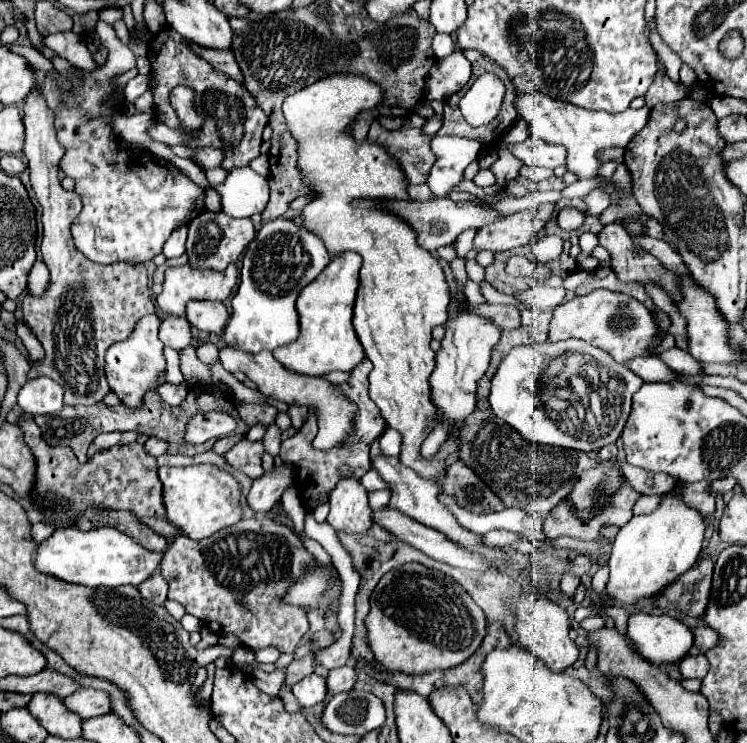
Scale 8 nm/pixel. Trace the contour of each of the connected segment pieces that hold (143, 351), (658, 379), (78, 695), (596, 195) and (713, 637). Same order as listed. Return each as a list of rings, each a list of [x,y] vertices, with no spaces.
[[[147,315],[137,323],[133,335],[127,341],[111,345],[105,353],[107,383],[121,397],[121,401],[127,407],[139,407],[143,393],[149,391],[149,389],[155,389],[153,383],[155,383],[159,371],[165,369],[163,343],[157,337],[157,331],[159,331],[159,317],[157,315]]]
[[[657,355],[637,357],[635,361],[627,363],[627,367],[639,377],[643,377],[643,381],[647,383],[673,383],[679,379],[679,375],[673,369],[669,369]]]
[[[81,687],[65,699],[65,705],[71,711],[75,711],[81,719],[89,719],[111,711],[111,695],[93,687]]]
[[[594,189],[583,197],[588,213],[593,216],[600,215],[609,206],[609,196],[605,191]]]
[[[693,627],[693,637],[695,643],[689,651],[691,655],[703,655],[719,643],[719,633],[715,633],[715,629],[711,627]]]

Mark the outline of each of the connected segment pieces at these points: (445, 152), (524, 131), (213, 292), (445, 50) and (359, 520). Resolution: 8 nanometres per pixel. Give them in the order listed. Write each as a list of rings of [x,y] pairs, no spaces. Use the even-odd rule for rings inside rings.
[[[435,135],[431,139],[431,151],[437,161],[429,173],[427,185],[433,195],[447,197],[451,189],[463,179],[465,167],[481,153],[481,141],[469,137]]]
[[[523,120],[516,121],[503,134],[503,140],[508,143],[523,142],[529,137],[528,126]]]
[[[235,263],[227,265],[225,271],[213,271],[213,269],[195,269],[193,265],[181,265],[181,267],[167,267],[165,271],[165,283],[163,293],[157,295],[157,307],[167,311],[169,315],[183,315],[185,305],[189,299],[207,299],[207,301],[225,301],[233,287],[237,283],[237,267]]]
[[[435,35],[433,37],[433,53],[435,53],[435,57],[437,59],[443,59],[443,57],[447,57],[447,55],[451,55],[453,53],[453,37],[449,37],[449,35]]]
[[[341,479],[329,493],[331,511],[327,523],[335,531],[365,533],[373,525],[373,511],[369,507],[369,491],[359,479]]]

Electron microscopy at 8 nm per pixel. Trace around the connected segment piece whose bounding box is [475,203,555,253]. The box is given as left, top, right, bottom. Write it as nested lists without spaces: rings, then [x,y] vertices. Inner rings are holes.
[[[541,203],[539,207],[507,215],[503,221],[497,221],[487,229],[477,231],[475,249],[477,251],[489,249],[493,253],[499,253],[523,247],[529,243],[531,237],[537,237],[545,231],[553,213],[555,213],[555,203]]]

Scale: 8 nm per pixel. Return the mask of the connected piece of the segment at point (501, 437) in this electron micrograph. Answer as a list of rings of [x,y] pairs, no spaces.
[[[525,327],[503,331],[501,341],[495,345],[491,355],[491,365],[487,373],[479,379],[477,387],[477,407],[465,419],[465,427],[461,429],[461,451],[459,459],[467,461],[471,469],[479,473],[479,477],[493,489],[493,493],[505,503],[505,507],[519,507],[529,515],[547,517],[547,513],[563,501],[579,481],[583,471],[597,467],[597,453],[579,453],[575,449],[563,449],[553,445],[529,443],[525,441],[513,427],[505,421],[499,421],[487,403],[489,381],[493,379],[501,359],[517,345],[531,345],[535,339]]]

